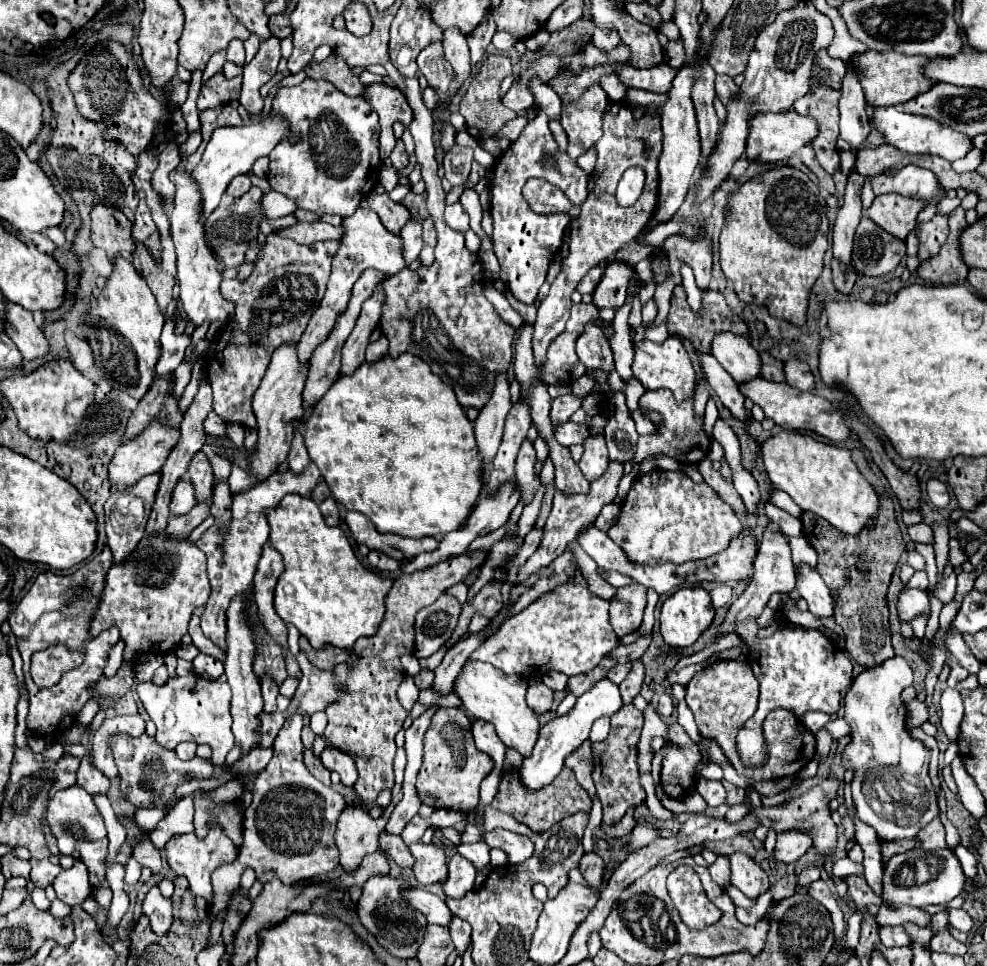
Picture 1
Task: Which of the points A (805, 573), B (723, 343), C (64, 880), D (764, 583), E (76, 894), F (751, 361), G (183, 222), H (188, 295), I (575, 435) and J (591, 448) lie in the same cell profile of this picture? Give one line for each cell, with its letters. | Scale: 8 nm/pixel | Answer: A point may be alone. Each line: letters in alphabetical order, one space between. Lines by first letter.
A
B F
C E
D
G H
I
J

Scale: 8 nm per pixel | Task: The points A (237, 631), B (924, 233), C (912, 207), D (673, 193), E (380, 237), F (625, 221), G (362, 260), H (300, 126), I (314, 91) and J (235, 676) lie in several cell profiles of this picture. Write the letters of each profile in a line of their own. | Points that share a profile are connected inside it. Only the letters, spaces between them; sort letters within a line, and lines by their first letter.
A J
B
C
D
E G
F
H I

